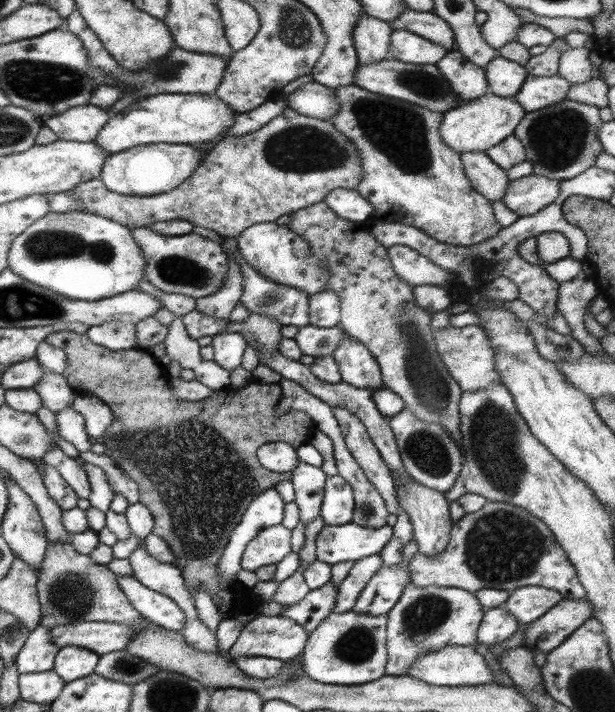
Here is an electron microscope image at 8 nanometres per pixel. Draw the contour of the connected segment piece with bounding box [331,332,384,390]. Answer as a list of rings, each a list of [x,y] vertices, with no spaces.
[[[343,332],[331,356],[337,363],[341,381],[358,389],[383,388],[380,368],[374,356],[355,338]]]

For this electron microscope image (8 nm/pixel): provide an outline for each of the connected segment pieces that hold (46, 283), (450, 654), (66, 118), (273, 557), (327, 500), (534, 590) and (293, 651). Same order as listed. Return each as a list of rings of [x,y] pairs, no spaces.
[[[48,212],[14,238],[7,253],[7,270],[24,281],[72,300],[95,301],[134,290],[143,276],[145,256],[121,224],[97,214]]]
[[[473,645],[449,646],[441,648],[436,652],[429,652],[417,658],[411,664],[407,676],[421,680],[425,684],[440,687],[465,687],[477,686],[477,684],[495,683],[493,674],[489,670],[483,658],[475,652]]]
[[[91,105],[74,106],[61,114],[43,118],[41,124],[57,135],[57,139],[73,142],[91,142],[111,114]]]
[[[280,524],[259,530],[243,551],[240,560],[242,570],[255,572],[259,566],[277,564],[291,552],[289,536],[290,530]]]
[[[339,475],[326,477],[319,514],[323,522],[331,526],[347,524],[351,522],[353,507],[351,486]]]
[[[520,586],[509,593],[502,607],[514,616],[520,626],[537,620],[562,599],[559,592],[543,586]]]
[[[256,614],[253,619],[241,629],[240,636],[230,647],[228,656],[235,661],[237,658],[263,656],[264,658],[273,658],[282,662],[289,662],[295,656],[299,656],[304,650],[307,635],[300,623],[294,620],[282,617],[281,615],[264,616]]]

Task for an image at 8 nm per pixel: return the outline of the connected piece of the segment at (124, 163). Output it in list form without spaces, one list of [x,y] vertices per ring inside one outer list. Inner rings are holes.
[[[142,144],[141,146],[131,147],[121,153],[107,155],[104,165],[101,166],[100,182],[104,189],[120,196],[155,196],[168,192],[176,188],[183,180],[189,177],[189,174],[202,162],[204,155],[200,154],[199,148],[186,144]]]

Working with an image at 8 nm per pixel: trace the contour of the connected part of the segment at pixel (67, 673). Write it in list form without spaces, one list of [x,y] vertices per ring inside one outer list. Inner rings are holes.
[[[65,646],[55,655],[52,671],[64,683],[69,683],[92,674],[99,658],[95,652],[75,646]]]

